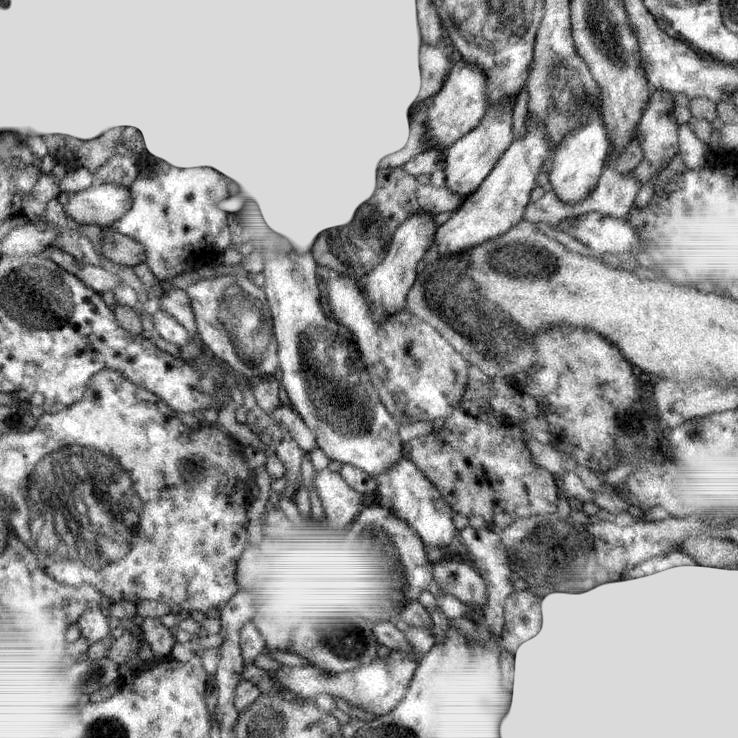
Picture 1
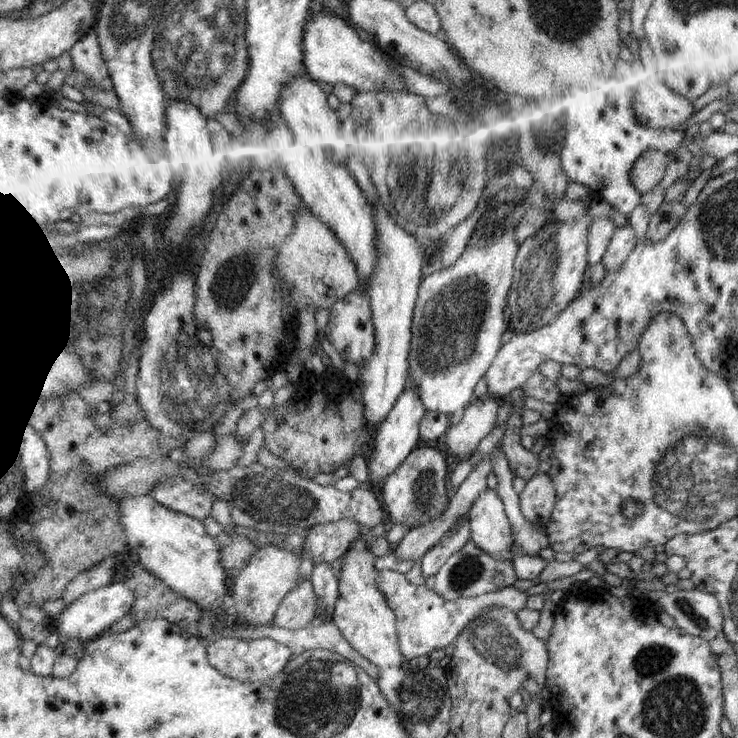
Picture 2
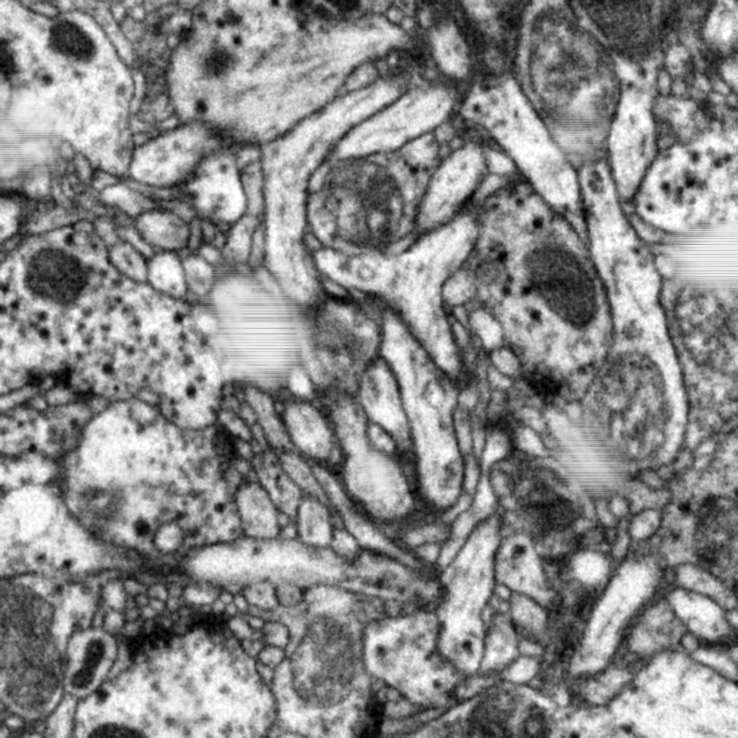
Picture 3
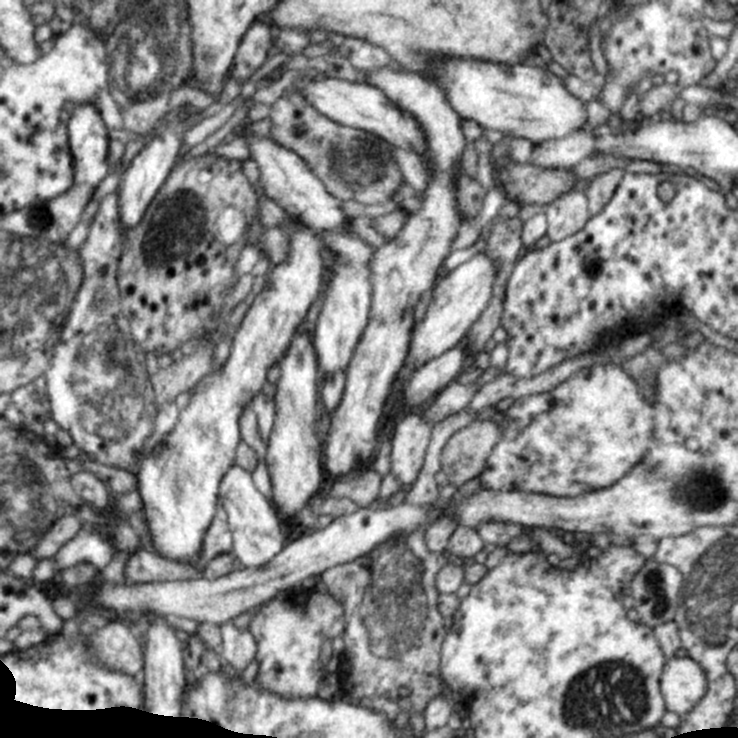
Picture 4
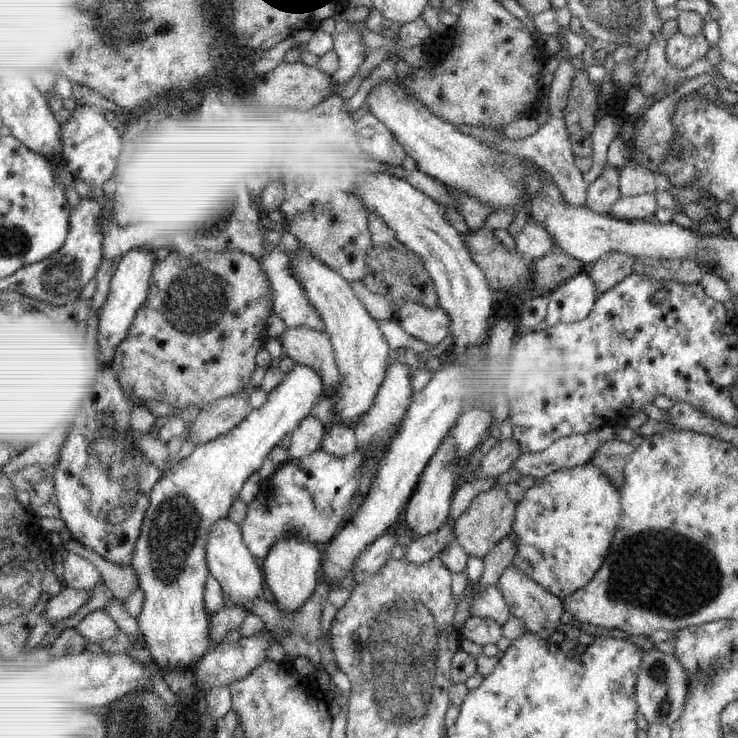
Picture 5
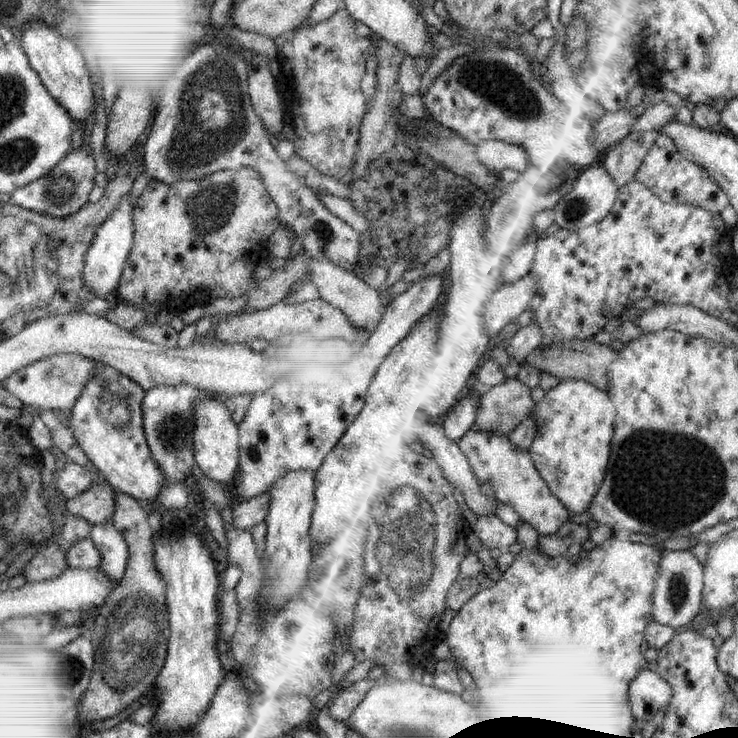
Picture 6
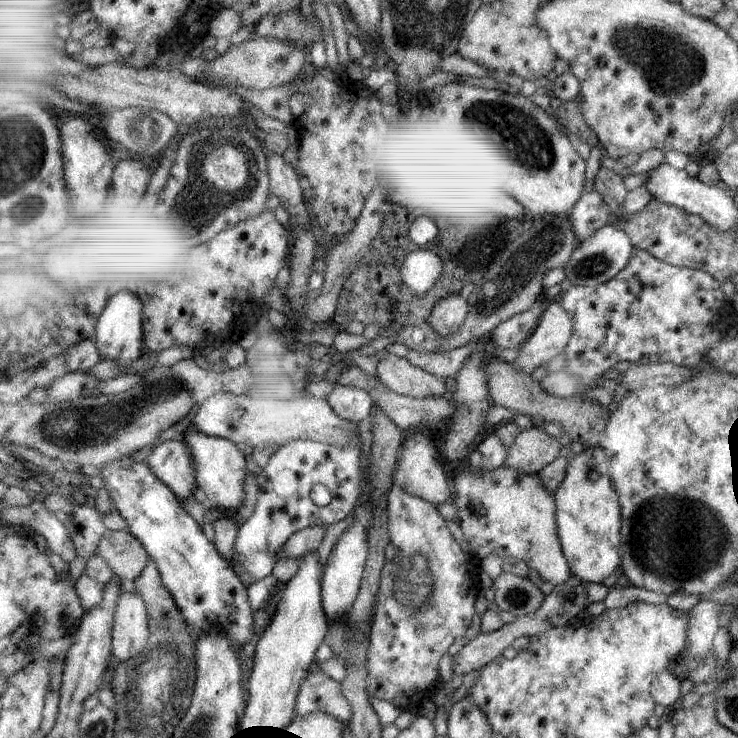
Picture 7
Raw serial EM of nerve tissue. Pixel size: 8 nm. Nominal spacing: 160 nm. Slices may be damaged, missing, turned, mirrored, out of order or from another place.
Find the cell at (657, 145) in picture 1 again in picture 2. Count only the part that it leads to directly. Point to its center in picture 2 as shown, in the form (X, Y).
(89, 56)

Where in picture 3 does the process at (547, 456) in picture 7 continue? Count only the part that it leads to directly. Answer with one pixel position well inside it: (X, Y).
(257, 516)

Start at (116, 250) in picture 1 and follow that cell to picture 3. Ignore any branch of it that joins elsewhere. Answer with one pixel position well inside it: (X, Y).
(162, 230)

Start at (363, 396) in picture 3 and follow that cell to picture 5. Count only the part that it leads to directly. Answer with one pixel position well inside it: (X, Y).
(361, 351)

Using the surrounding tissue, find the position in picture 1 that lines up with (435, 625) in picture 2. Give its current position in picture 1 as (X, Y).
(359, 686)

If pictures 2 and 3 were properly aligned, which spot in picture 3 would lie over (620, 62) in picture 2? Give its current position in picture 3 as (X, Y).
(163, 116)

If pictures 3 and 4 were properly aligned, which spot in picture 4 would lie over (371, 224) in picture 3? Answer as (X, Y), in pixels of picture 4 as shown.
(346, 181)

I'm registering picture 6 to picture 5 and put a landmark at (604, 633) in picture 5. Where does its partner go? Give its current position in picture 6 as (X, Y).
(606, 537)

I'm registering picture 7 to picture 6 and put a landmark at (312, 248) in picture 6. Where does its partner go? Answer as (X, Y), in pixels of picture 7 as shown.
(324, 298)

